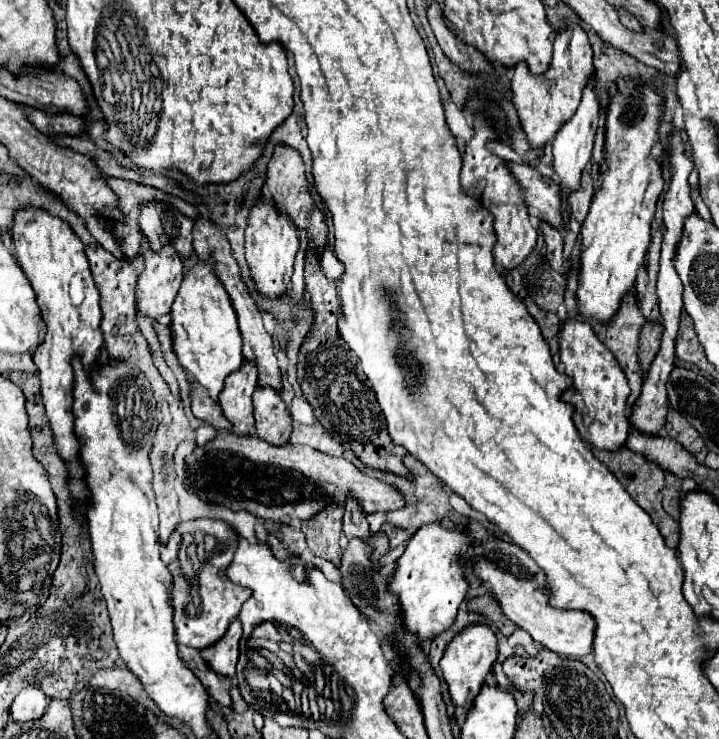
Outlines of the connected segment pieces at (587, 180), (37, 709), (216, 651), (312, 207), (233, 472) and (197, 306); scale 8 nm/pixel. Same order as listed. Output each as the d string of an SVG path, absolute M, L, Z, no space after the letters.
M589 172L581 174L581 188L575 190L573 194L569 194L569 206L571 206L571 216L581 224L589 212L589 204L593 200L595 188L593 188L593 180L589 176Z
M27 686L17 694L17 698L11 704L11 720L25 722L25 720L41 718L41 714L47 708L47 702L49 698L43 694L43 690Z
M235 618L227 632L209 648L201 650L201 656L205 658L205 662L219 674L227 676L229 672L235 672L235 664L239 658L239 638L243 634L241 622L239 618Z
M285 144L275 146L275 152L269 160L267 166L267 192L271 194L275 206L279 208L279 212L289 214L289 218L293 220L293 224L297 228L305 228L309 232L311 238L311 246L317 248L319 252L323 252L325 242L327 242L327 224L325 224L325 214L321 212L321 208L317 206L317 202L313 200L313 196L309 194L307 188L307 178L305 178L305 166L301 160L301 154Z
M223 430L217 432L215 438L205 442L203 446L197 446L191 452L185 464L185 472L187 472L185 482L195 484L197 496L203 498L205 502L215 504L215 506L227 506L235 512L245 508L251 514L263 520L273 520L273 522L291 522L291 520L311 518L313 514L317 514L317 510L321 510L321 506L325 506L325 502L333 502L333 500L343 502L347 492L355 494L363 502L367 512L391 512L391 510L399 510L405 506L405 498L397 488L363 474L345 458L333 458L301 444L273 446L255 436L237 436L237 434L229 434Z
M199 262L187 270L183 276L181 290L171 308L171 330L173 330L173 350L179 364L195 376L195 380L205 386L215 400L221 386L231 370L237 370L243 362L241 354L241 334L237 326L237 314L219 282L215 268L207 262Z

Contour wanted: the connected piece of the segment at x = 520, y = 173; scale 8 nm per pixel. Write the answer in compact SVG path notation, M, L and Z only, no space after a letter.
M509 162L509 168L517 176L521 188L525 190L529 214L561 230L565 226L561 212L561 188L551 178L539 174L535 168L527 164Z

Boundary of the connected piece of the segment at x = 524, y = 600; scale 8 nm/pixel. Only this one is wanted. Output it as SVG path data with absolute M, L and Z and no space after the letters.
M489 534L487 544L483 544L483 558L475 564L475 574L483 580L489 592L497 598L503 608L503 614L515 622L519 628L527 630L531 638L543 644L547 650L583 658L593 652L593 638L595 638L595 620L585 610L559 610L549 604L549 590L545 572L533 562L533 558L515 544L501 542Z

